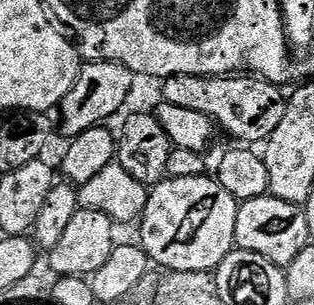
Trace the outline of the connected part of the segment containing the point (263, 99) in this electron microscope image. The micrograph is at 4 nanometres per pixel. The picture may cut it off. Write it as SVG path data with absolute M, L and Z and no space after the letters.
M176 74L167 76L161 81L161 99L172 106L183 107L184 110L192 110L198 114L206 115L219 129L222 128L230 136L235 136L235 141L250 142L246 140L259 140L265 142L270 139L272 130L280 126L286 109L287 93L277 84L271 84L263 80L257 74L231 74L228 76L193 76L192 74Z

